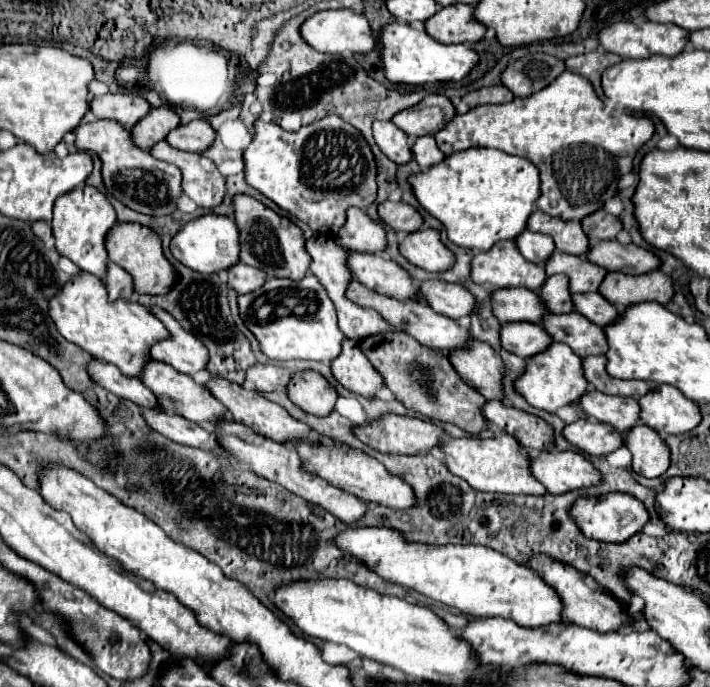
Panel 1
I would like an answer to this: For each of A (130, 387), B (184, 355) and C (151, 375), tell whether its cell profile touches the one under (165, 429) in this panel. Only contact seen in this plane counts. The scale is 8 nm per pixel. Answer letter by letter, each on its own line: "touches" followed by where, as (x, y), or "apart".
A: touches (149, 407)
B: apart
C: touches (181, 416)

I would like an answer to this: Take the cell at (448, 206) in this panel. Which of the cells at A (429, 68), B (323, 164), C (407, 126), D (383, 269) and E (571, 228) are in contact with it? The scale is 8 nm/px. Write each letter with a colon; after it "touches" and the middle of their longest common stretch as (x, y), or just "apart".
A: apart
B: apart
C: apart
D: apart
E: touches (528, 218)

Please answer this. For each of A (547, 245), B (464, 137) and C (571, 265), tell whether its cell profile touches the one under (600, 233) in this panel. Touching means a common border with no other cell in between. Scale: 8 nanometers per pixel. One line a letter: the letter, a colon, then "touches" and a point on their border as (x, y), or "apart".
A: apart
B: touches (591, 213)
C: apart

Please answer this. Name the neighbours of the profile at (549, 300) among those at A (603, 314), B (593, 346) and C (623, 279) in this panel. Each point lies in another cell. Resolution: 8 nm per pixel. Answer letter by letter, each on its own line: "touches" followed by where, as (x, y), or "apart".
A: touches (572, 302)
B: touches (560, 313)
C: apart

